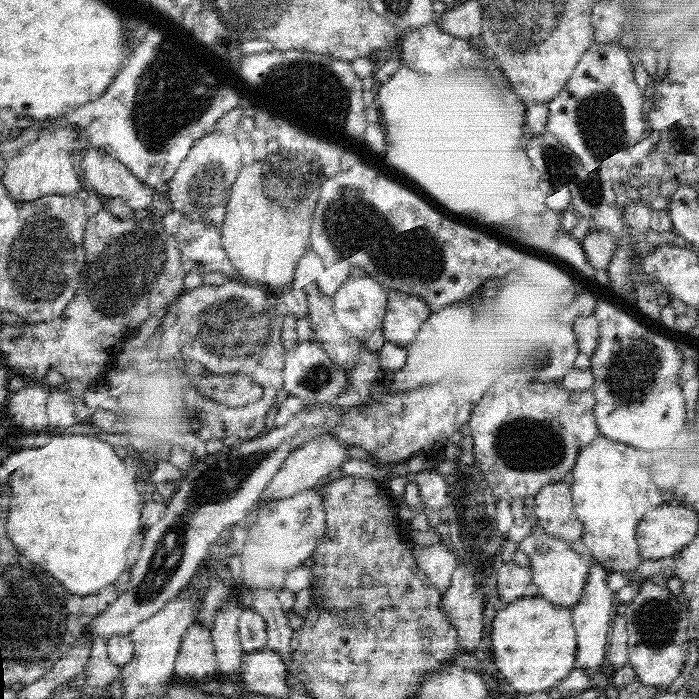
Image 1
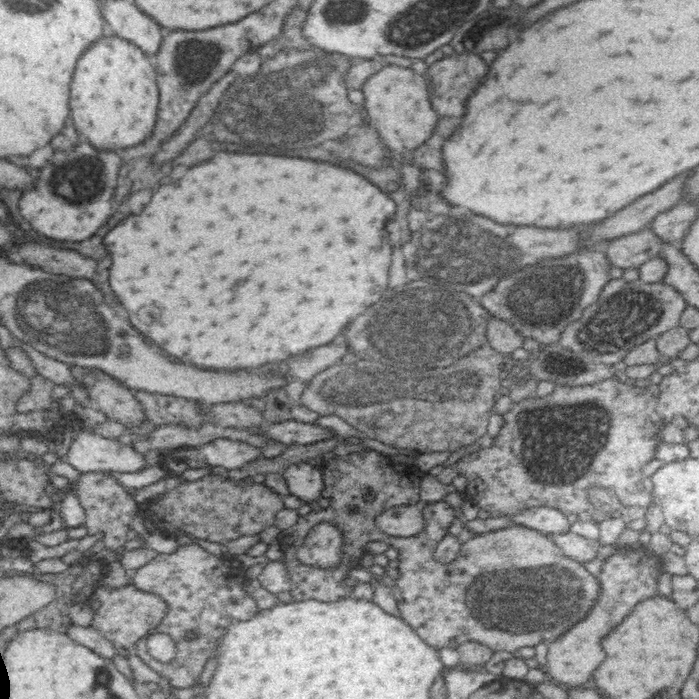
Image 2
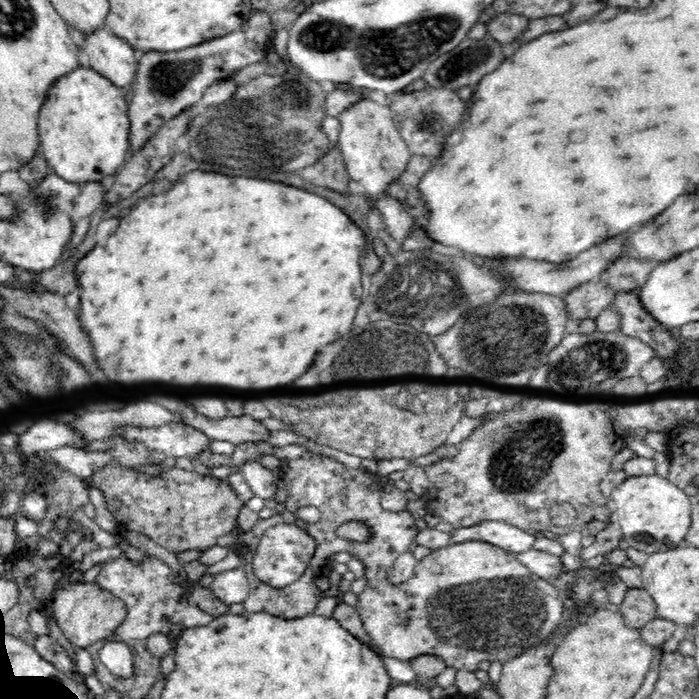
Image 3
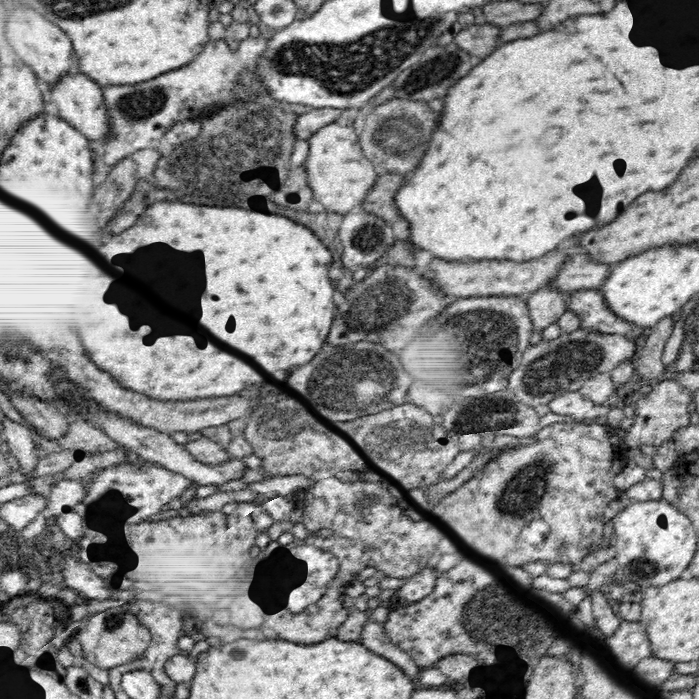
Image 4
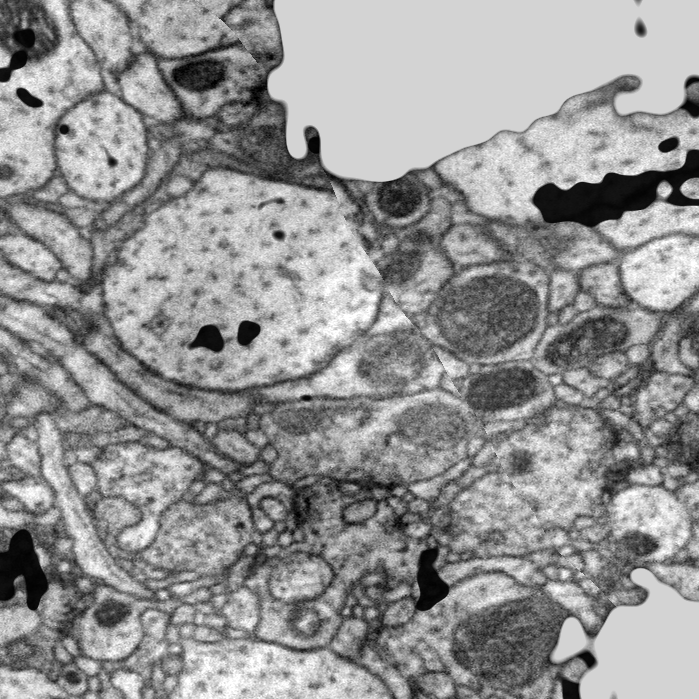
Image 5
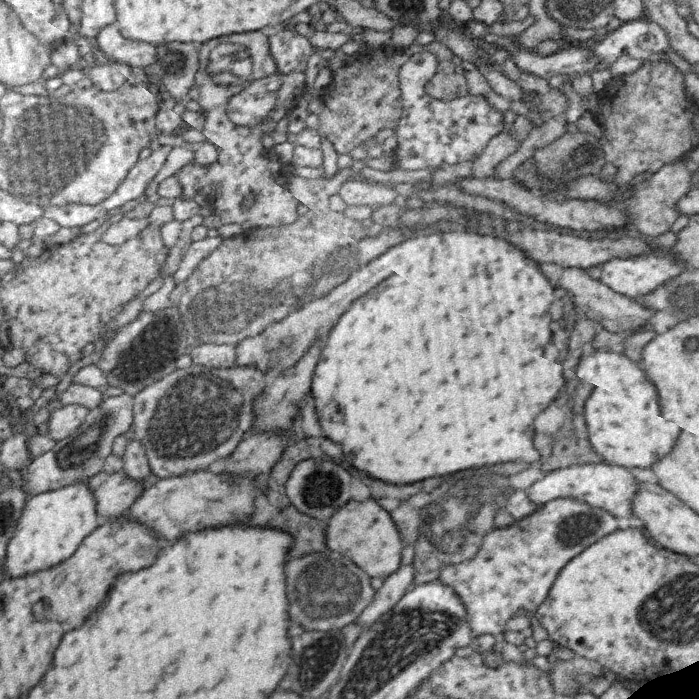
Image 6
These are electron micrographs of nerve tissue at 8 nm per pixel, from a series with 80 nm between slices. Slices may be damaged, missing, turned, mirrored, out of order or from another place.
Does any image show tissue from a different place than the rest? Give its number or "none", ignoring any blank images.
1

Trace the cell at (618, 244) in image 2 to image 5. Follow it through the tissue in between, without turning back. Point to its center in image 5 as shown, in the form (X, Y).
(563, 285)

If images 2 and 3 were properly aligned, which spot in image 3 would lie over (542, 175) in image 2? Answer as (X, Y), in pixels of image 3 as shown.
(507, 214)

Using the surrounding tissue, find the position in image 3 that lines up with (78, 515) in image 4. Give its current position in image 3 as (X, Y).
(86, 456)

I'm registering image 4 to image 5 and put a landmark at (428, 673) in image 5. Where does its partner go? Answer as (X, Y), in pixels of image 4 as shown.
(446, 655)

